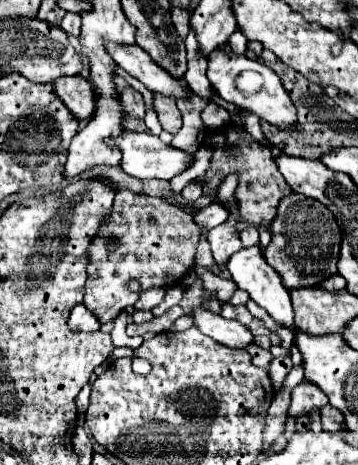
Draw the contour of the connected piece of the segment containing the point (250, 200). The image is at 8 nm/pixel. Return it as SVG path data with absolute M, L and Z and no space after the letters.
M232 121L220 129L208 129L206 143L214 149L214 155L210 161L210 169L202 177L196 179L196 181L204 183L204 187L202 187L204 195L208 195L212 201L218 201L216 191L218 191L222 179L232 173L238 175L238 187L234 193L236 205L238 205L236 233L240 235L248 227L256 227L256 229L266 227L266 231L270 231L270 223L276 217L280 199L292 193L290 185L284 181L284 177L278 173L278 169L274 165L272 151L268 147L264 147L262 143L258 143L256 139L252 139L252 135L246 133L244 129L238 129L238 125Z

